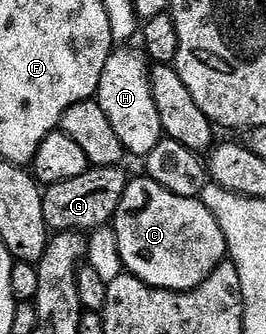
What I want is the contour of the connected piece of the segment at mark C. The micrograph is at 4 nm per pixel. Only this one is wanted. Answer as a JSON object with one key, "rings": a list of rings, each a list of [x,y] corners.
{"rings":[[[148,178],[130,181],[120,210],[111,221],[111,227],[117,231],[119,252],[125,263],[124,271],[130,276],[139,277],[153,288],[165,288],[168,292],[192,292],[227,260],[225,234],[211,210],[207,210],[200,199],[171,194],[171,190]]]}

